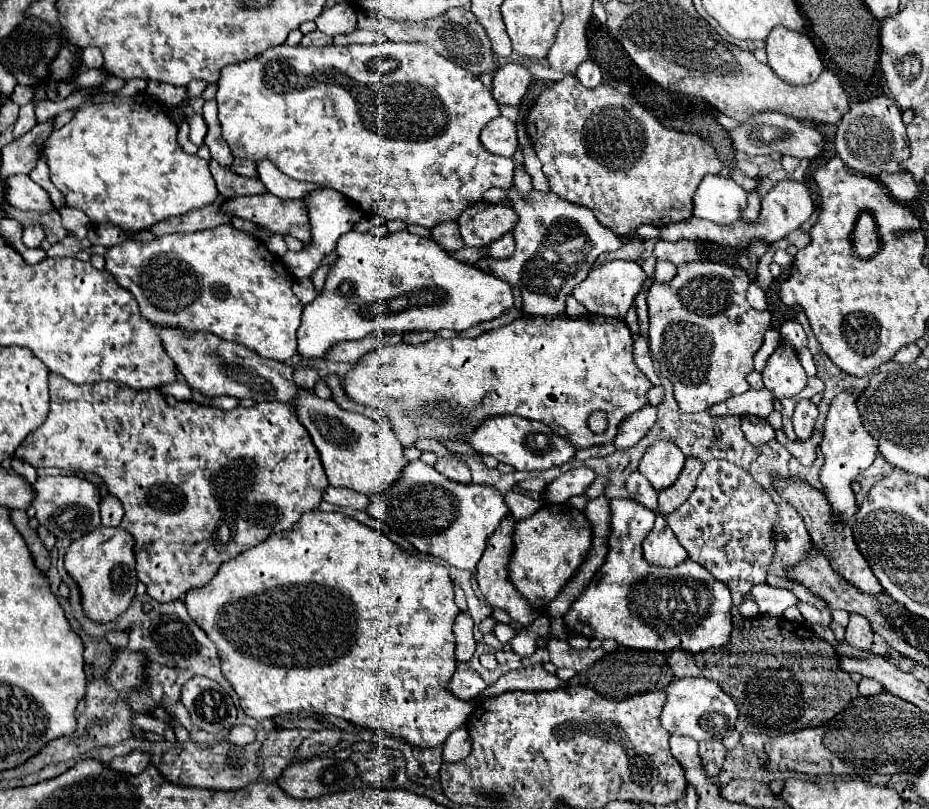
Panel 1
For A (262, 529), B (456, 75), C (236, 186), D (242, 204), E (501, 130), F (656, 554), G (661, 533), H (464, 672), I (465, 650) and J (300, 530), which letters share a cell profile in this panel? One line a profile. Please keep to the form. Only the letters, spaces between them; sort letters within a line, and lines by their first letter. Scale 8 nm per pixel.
A
B
C
D
E
F G
H
I
J

